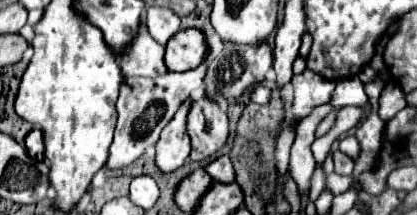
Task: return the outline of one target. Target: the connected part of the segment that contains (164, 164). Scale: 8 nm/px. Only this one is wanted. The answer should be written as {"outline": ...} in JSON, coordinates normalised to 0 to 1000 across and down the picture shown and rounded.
{"outline":[[[448,460],[410,572],[386,609],[386,637],[376,656],[376,777],[391,805],[410,805],[429,786],[444,740],[453,730],[458,674],[453,674],[453,619],[448,619],[448,526],[458,507],[458,460]]]}

